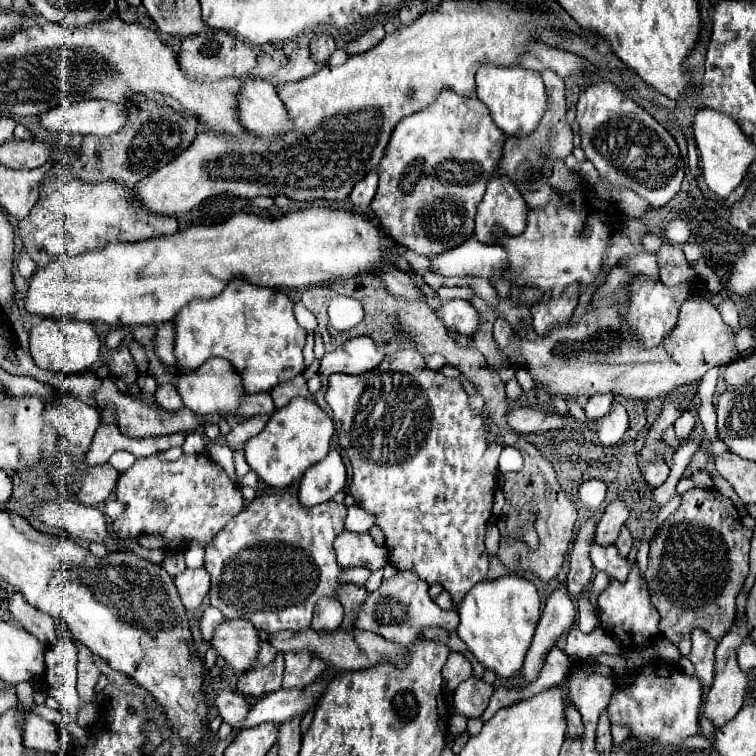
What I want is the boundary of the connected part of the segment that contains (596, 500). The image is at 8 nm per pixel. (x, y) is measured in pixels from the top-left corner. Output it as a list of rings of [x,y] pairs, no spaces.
[[[589,479],[581,483],[581,487],[577,489],[577,499],[589,509],[599,509],[599,505],[605,501],[605,493],[607,493],[607,485],[603,481]]]

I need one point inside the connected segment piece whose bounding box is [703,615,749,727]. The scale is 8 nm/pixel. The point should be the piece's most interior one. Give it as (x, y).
(726, 697)

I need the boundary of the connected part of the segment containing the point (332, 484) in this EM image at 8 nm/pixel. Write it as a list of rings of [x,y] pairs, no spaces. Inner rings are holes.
[[[333,449],[323,461],[319,461],[319,465],[311,465],[311,469],[303,473],[297,491],[299,503],[303,507],[325,503],[345,487],[345,481],[347,481],[347,471],[343,459]]]

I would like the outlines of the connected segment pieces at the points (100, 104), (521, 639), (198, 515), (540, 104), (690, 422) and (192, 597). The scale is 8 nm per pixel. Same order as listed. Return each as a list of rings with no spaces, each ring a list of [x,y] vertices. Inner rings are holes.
[[[79,101],[59,105],[41,117],[45,129],[73,135],[115,135],[127,121],[127,107],[113,101]]]
[[[503,575],[493,581],[477,583],[461,601],[461,623],[457,627],[459,637],[467,649],[489,671],[503,679],[509,679],[523,667],[525,653],[531,645],[535,627],[541,617],[541,601],[535,585],[519,575]]]
[[[205,453],[181,455],[177,461],[161,461],[155,455],[137,459],[133,467],[119,477],[115,493],[117,499],[125,503],[125,513],[113,523],[117,535],[125,539],[155,533],[171,551],[185,549],[189,543],[207,547],[227,521],[245,507],[239,485],[235,485],[227,471]],[[157,505],[171,509],[173,515],[159,515],[161,509]]]
[[[483,65],[477,71],[477,97],[487,105],[495,125],[509,137],[525,137],[539,125],[545,107],[547,107],[547,93],[543,79],[537,71],[529,71],[523,67],[497,67],[497,65]]]
[[[689,409],[683,411],[681,417],[679,417],[679,421],[677,421],[673,427],[675,427],[677,437],[679,437],[679,439],[685,439],[687,435],[691,435],[691,431],[693,431],[693,427],[695,427],[695,415],[693,415]]]
[[[185,569],[175,577],[175,585],[187,611],[197,611],[203,597],[209,593],[209,577],[205,569]]]

